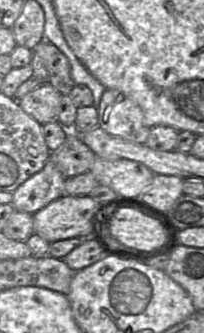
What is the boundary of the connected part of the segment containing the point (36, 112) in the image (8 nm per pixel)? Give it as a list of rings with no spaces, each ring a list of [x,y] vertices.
[[[49,82],[25,94],[17,100],[20,107],[39,124],[57,121],[62,94]]]

